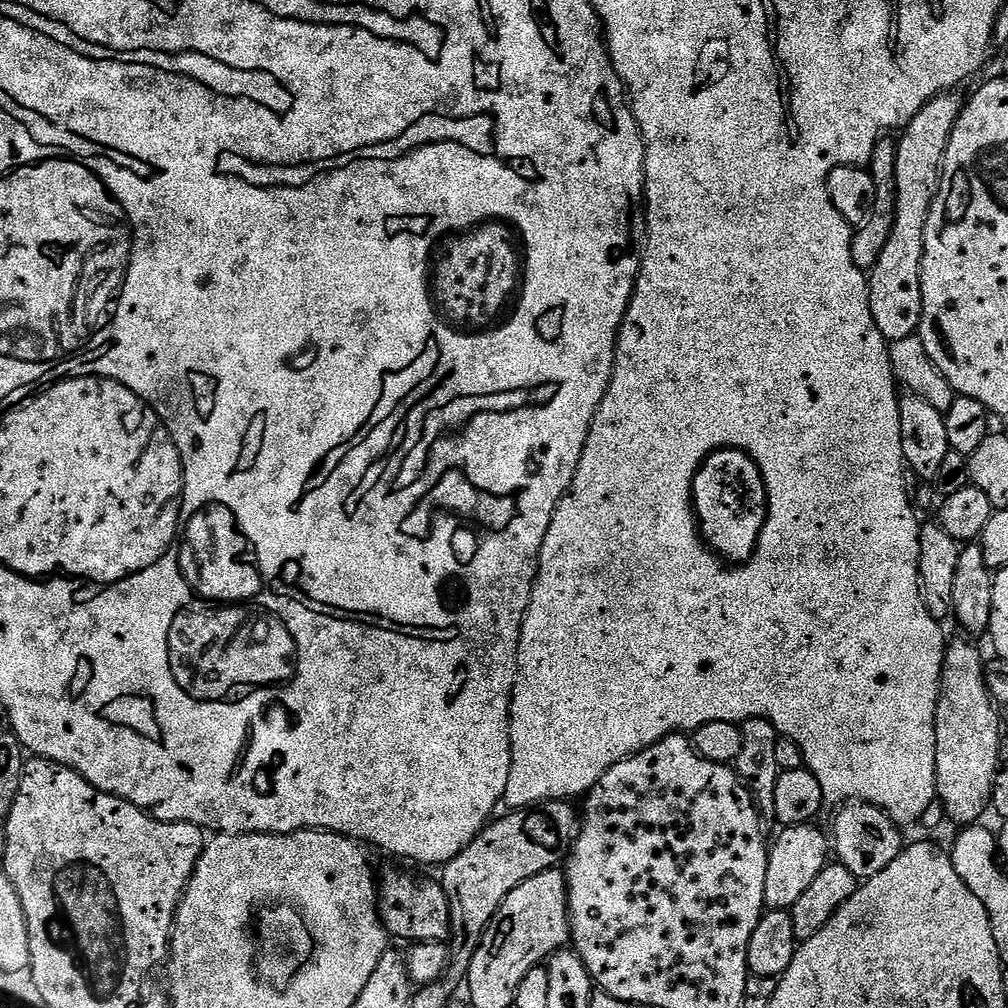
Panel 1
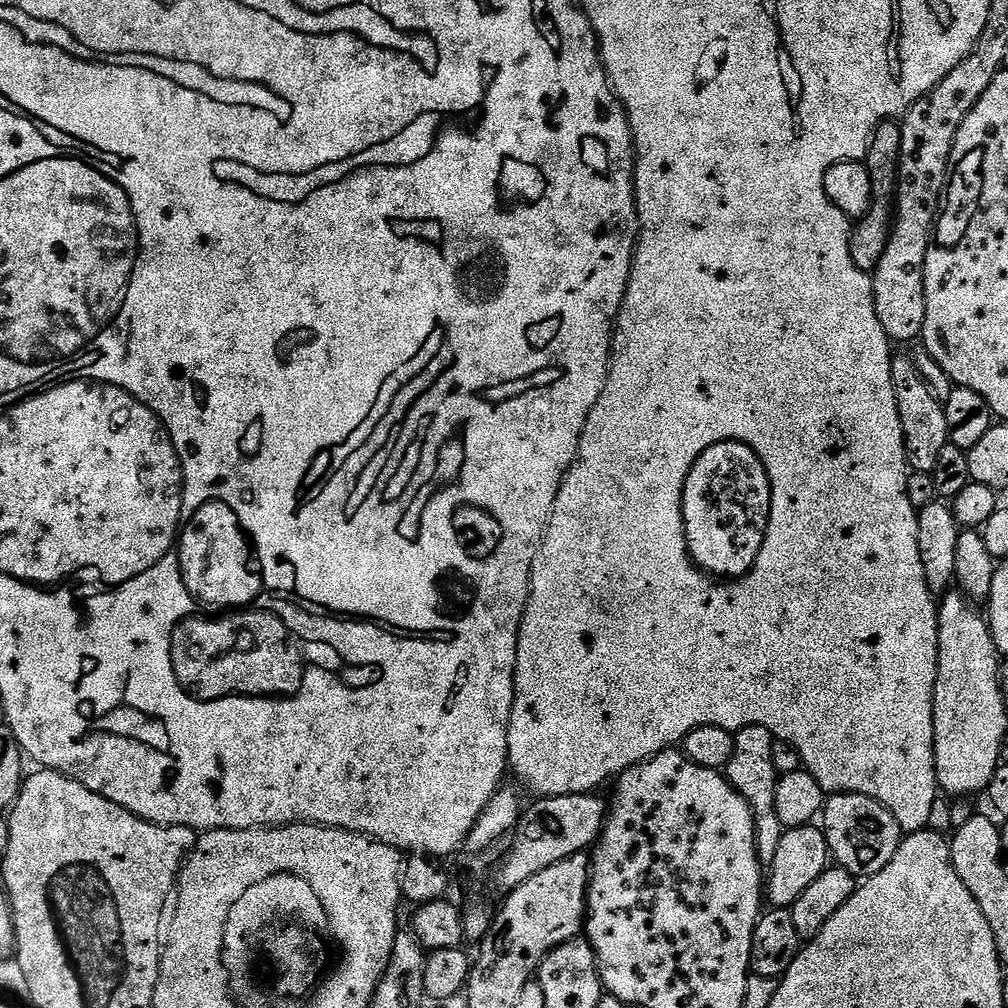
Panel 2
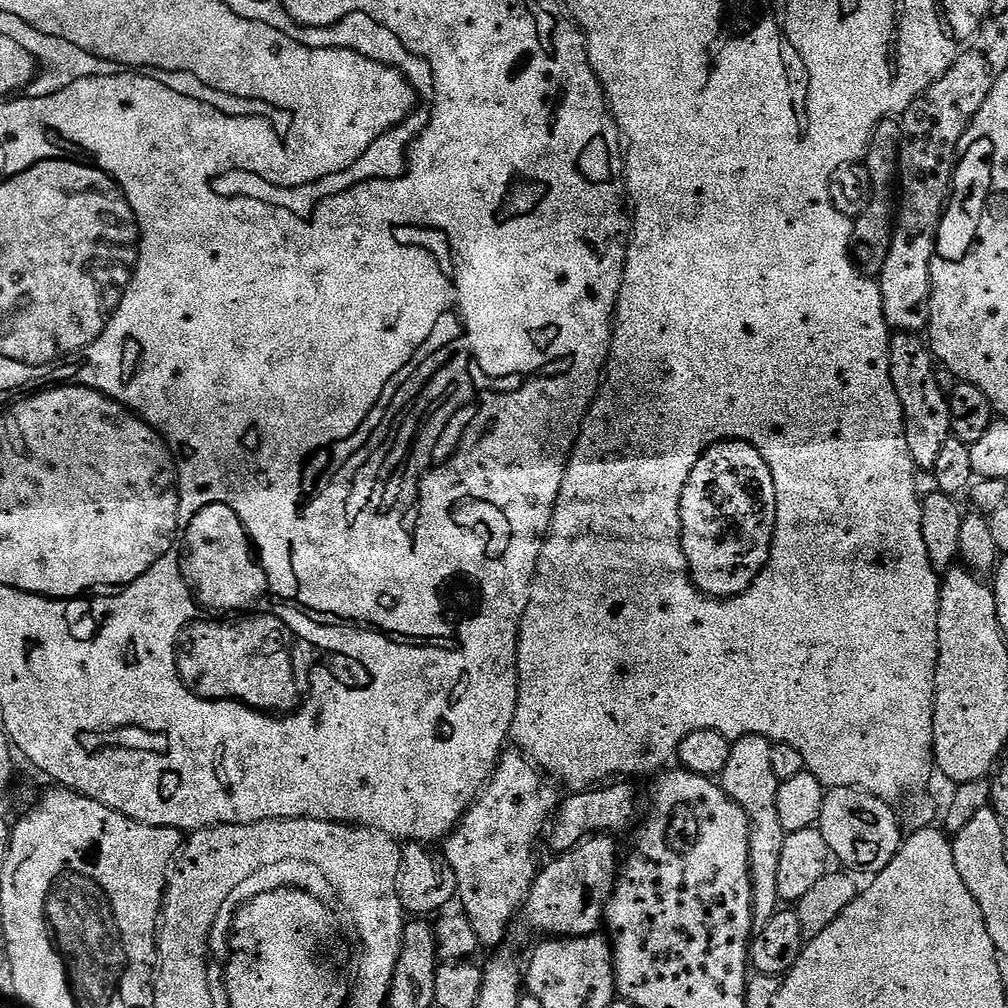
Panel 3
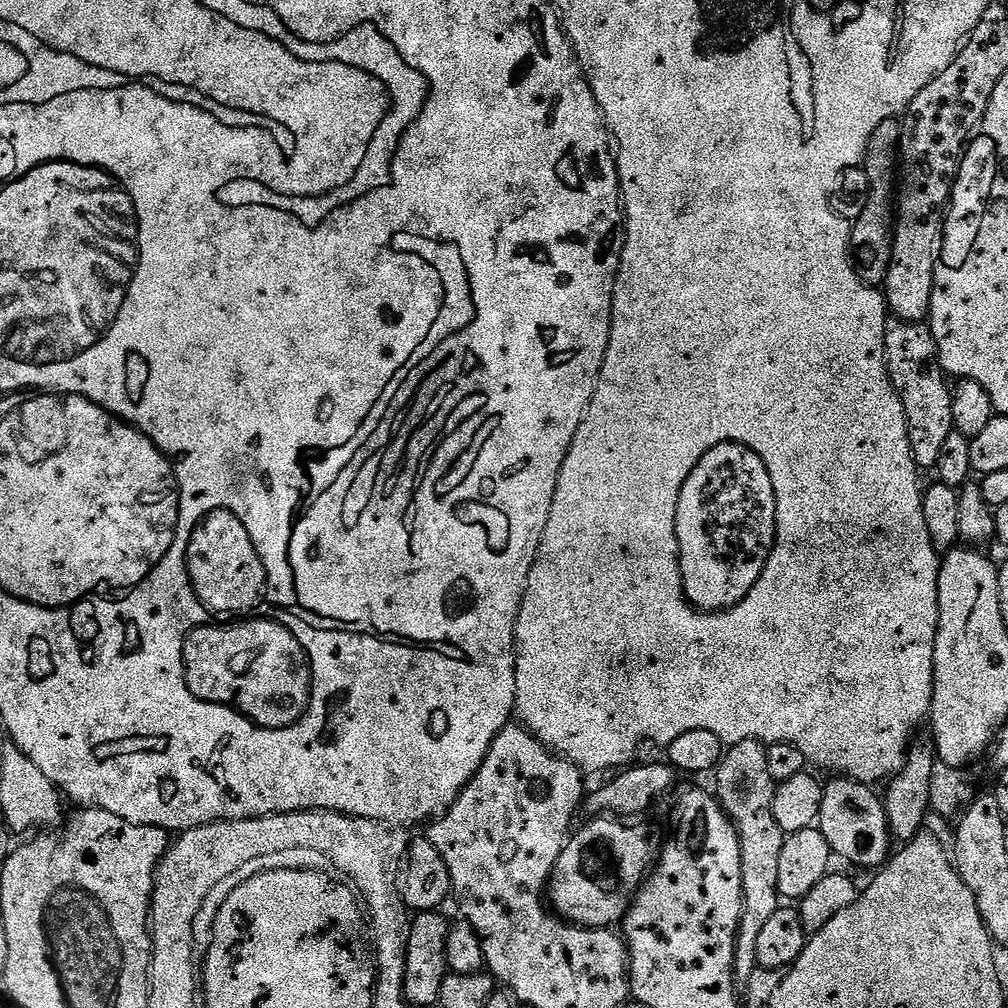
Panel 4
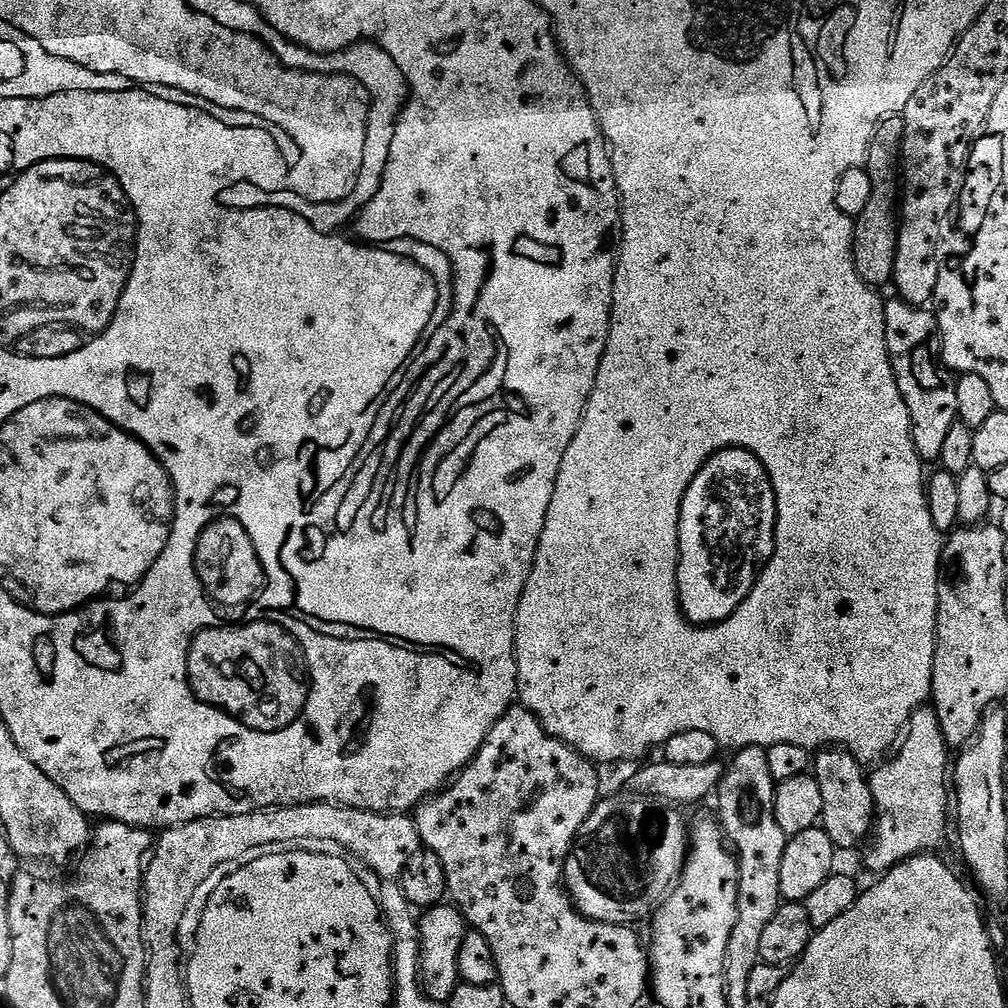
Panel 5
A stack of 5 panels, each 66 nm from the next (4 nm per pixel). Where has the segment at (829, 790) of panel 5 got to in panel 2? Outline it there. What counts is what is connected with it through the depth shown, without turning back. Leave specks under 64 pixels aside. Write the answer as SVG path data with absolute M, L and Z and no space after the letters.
M853 792L832 794L827 797L822 813L822 831L828 839L831 859L851 876L867 878L878 874L900 849L902 833L898 822L877 800Z

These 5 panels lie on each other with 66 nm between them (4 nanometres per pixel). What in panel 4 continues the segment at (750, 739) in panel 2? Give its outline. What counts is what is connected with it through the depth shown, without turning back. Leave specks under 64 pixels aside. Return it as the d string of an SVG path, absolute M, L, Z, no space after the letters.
M747 740L731 745L714 770L716 788L714 795L732 819L742 850L742 922L734 950L735 979L743 982L758 966L758 937L766 922L782 906L778 890L778 861L782 855L785 833L774 822L774 794L776 783L770 778L766 763L766 747L758 740Z

